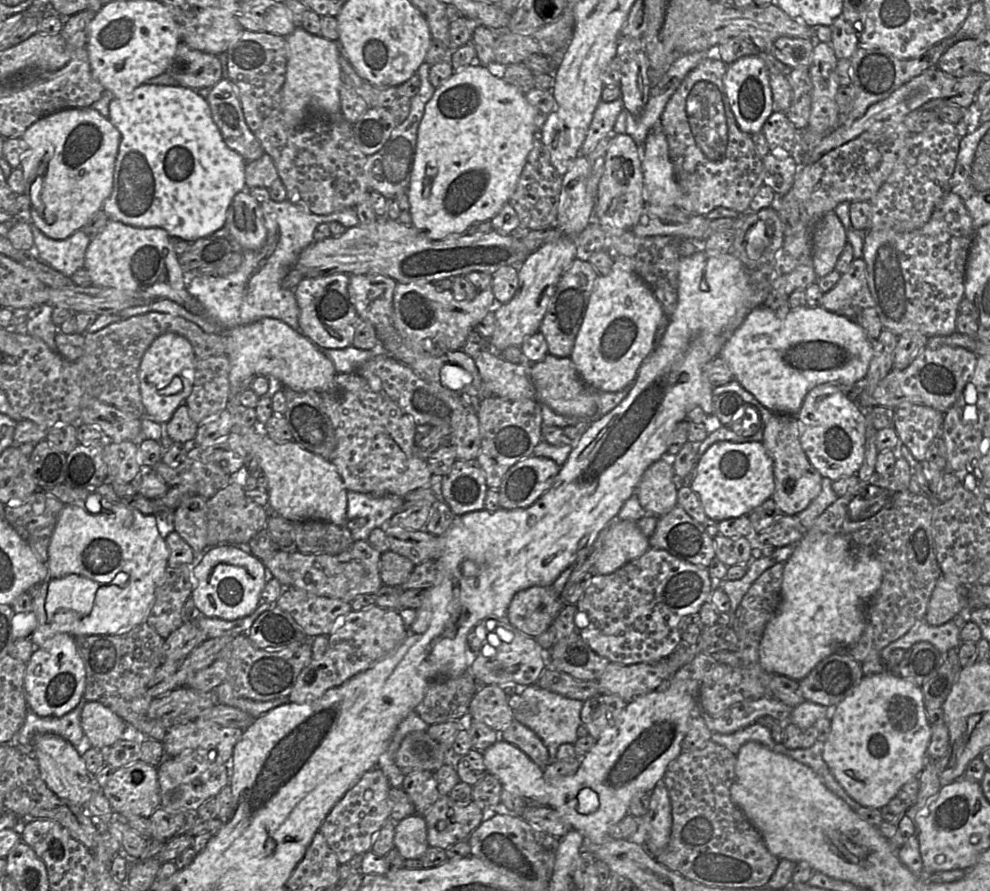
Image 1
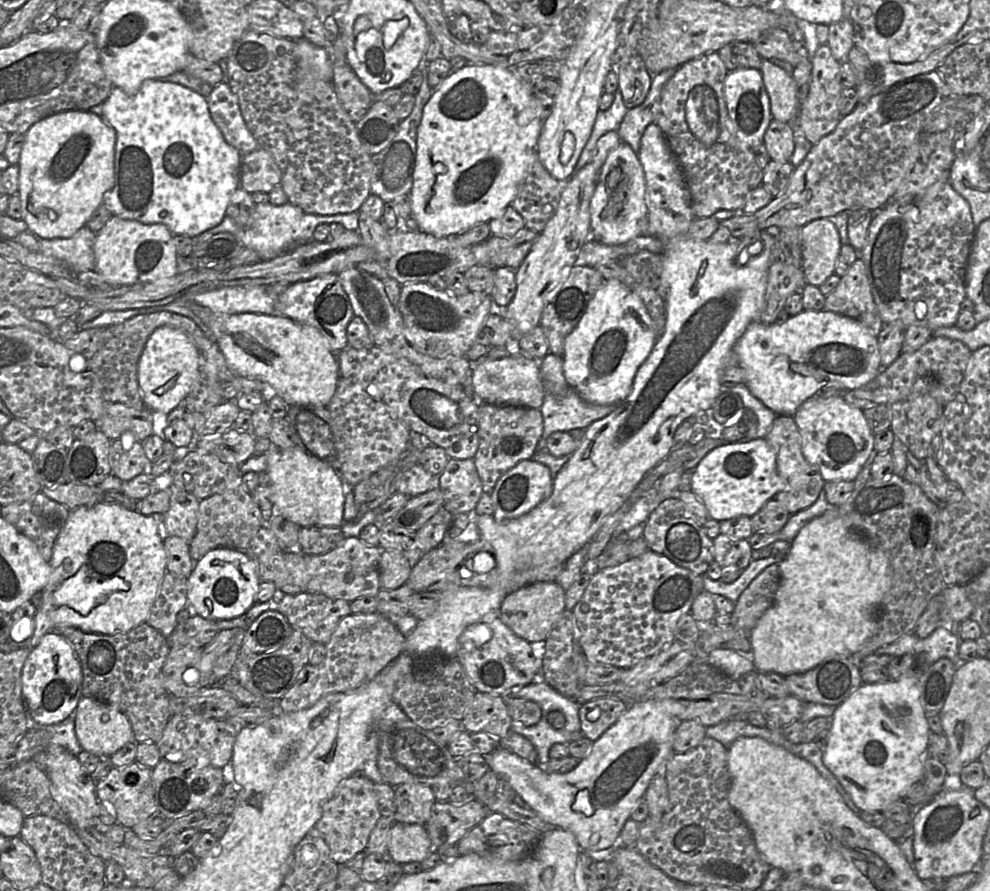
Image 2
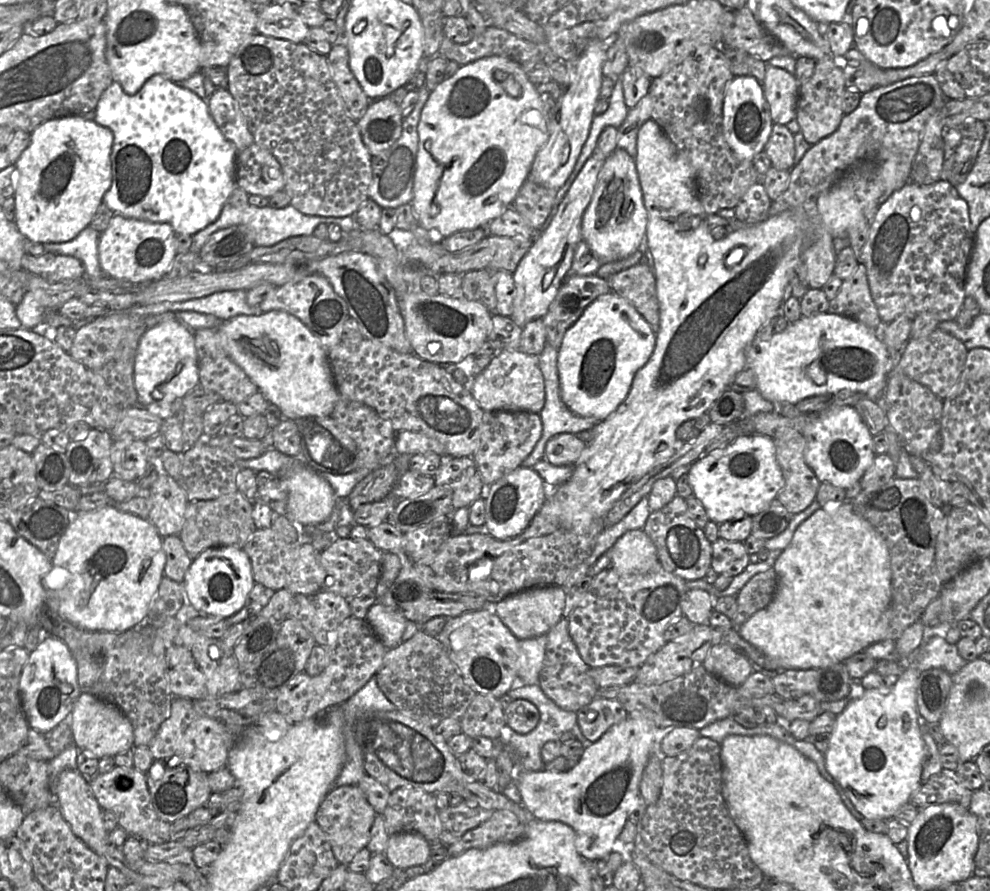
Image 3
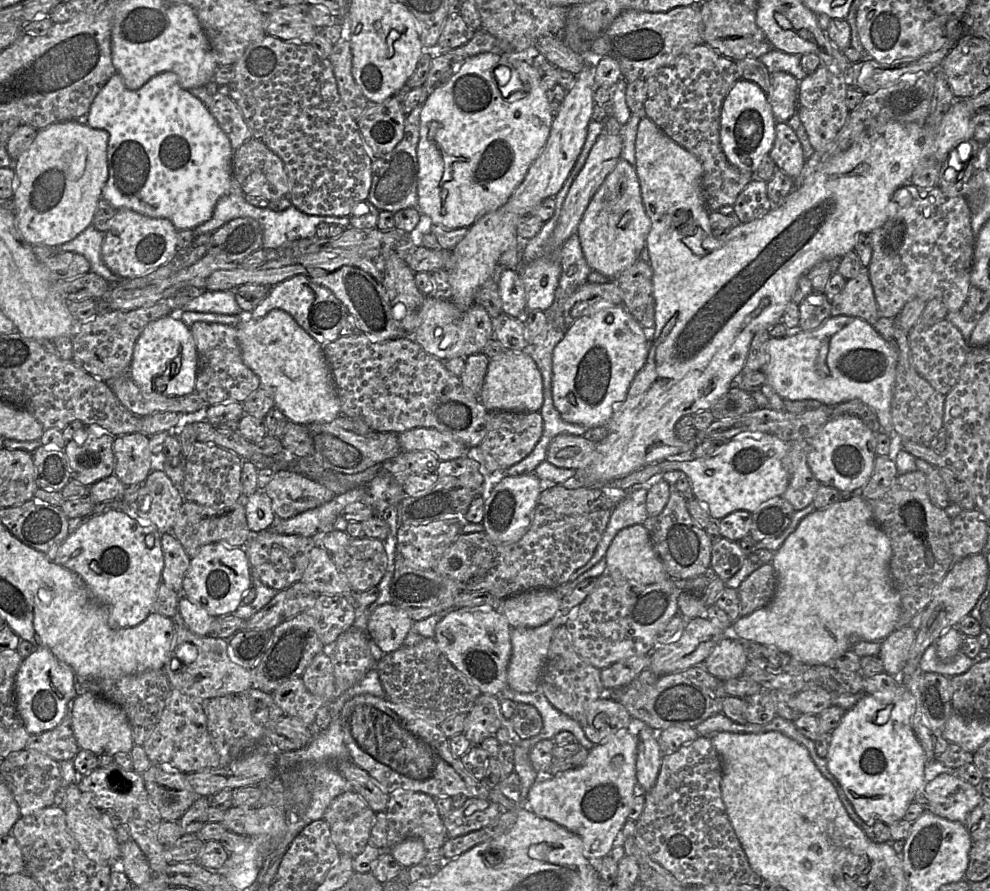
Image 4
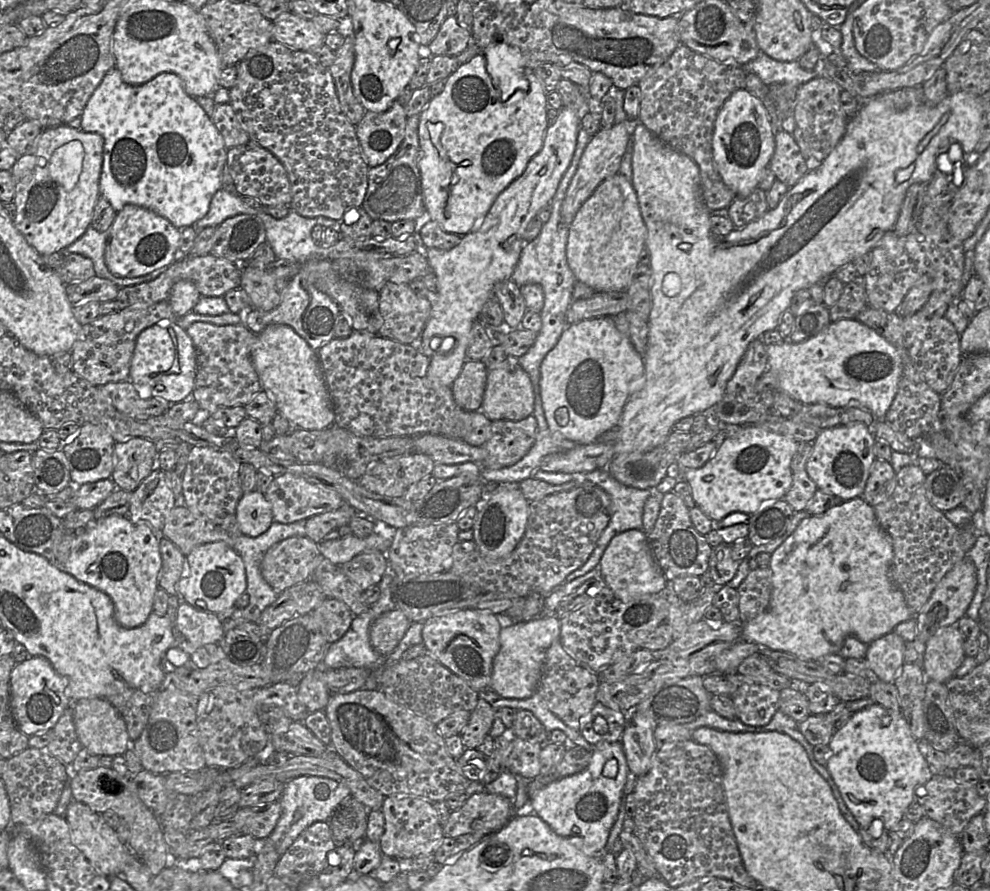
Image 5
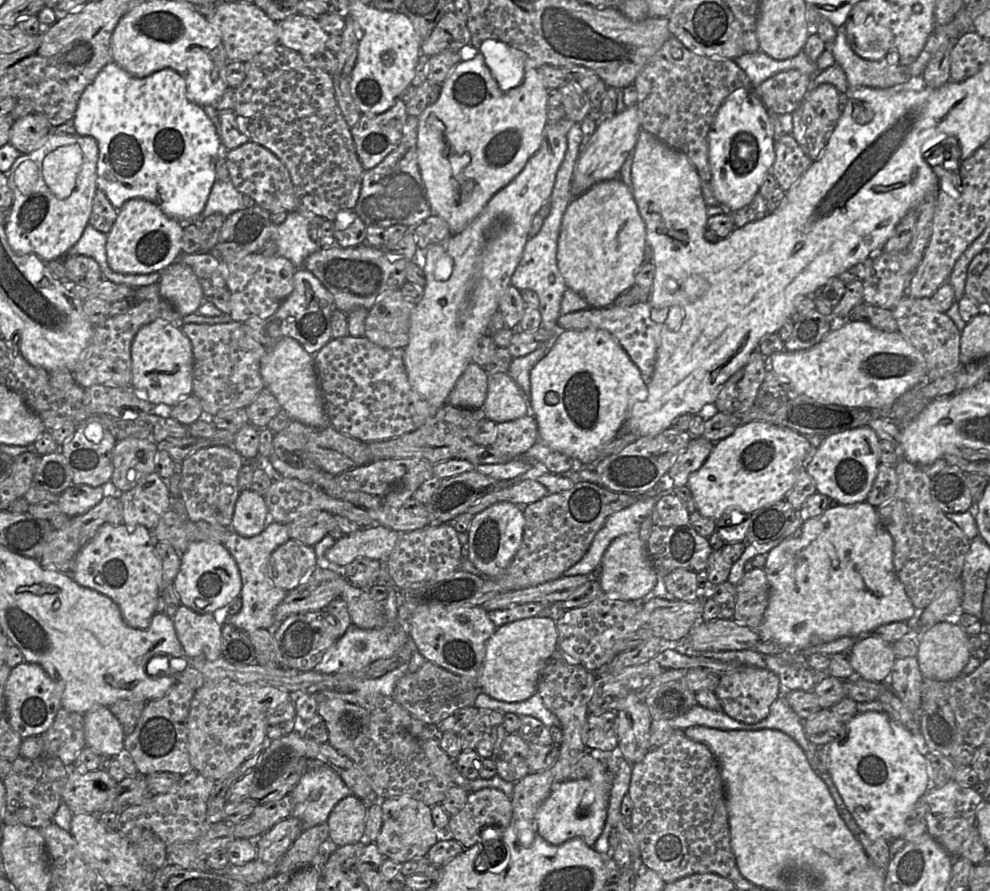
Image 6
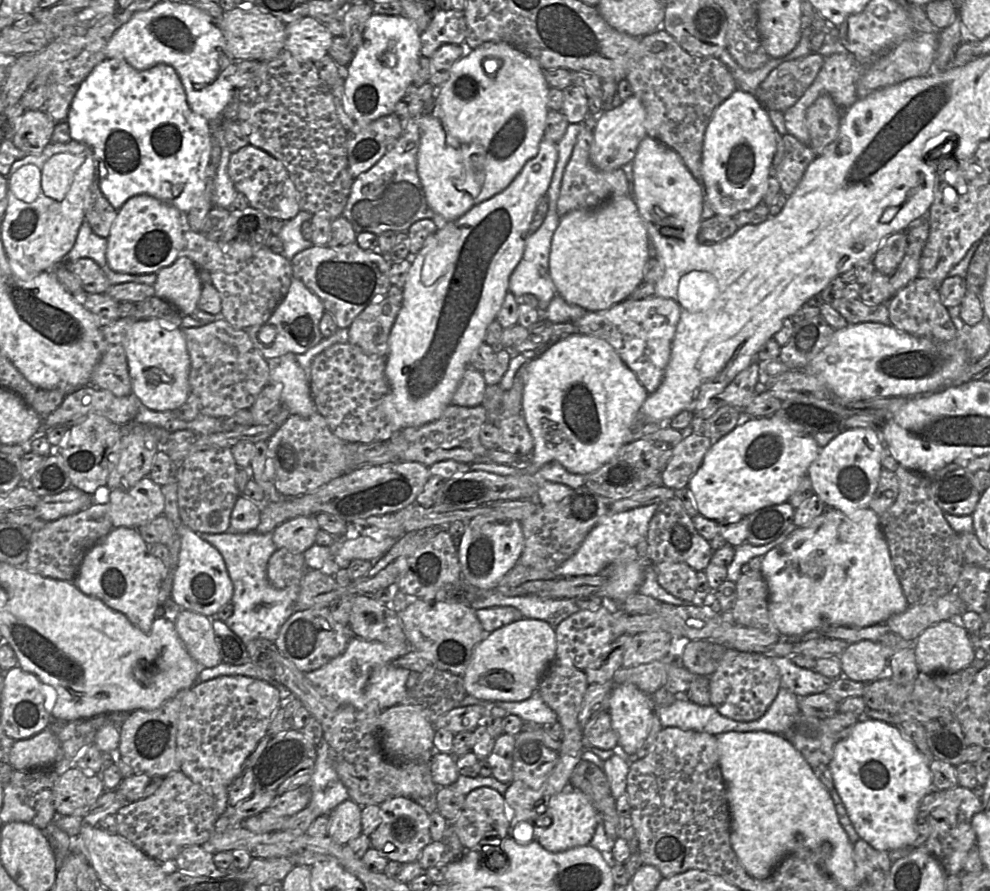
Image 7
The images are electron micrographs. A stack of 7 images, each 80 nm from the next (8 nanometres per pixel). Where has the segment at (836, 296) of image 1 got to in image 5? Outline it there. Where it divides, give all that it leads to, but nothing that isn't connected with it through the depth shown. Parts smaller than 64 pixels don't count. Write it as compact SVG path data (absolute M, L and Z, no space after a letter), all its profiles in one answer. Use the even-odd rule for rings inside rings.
M858 275L853 281L845 284L844 291L834 306L829 308L831 322L840 319L855 319L869 306L866 294L866 280Z

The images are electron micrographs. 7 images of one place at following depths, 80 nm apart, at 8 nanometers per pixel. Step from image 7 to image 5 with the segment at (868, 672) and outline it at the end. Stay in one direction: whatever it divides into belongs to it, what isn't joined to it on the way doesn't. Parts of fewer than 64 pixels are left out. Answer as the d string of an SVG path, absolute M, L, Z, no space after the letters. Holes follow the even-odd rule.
M892 631L868 644L864 658L880 680L894 682L904 664L906 642L911 641L905 641Z

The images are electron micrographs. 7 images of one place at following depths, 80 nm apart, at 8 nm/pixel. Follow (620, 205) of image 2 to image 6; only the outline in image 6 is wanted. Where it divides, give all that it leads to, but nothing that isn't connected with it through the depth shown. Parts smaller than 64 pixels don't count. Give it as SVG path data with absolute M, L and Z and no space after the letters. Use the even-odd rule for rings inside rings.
M617 177L572 199L561 222L557 265L568 289L581 295L590 307L605 308L635 285L645 246L646 226L632 190Z

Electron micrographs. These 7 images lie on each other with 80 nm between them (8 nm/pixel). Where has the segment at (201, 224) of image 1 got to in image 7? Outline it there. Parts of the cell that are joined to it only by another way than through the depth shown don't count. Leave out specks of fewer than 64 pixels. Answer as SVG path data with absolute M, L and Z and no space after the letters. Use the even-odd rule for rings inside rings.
M106 59L100 62L79 86L70 106L67 123L70 127L70 137L72 140L91 148L95 158L95 179L102 194L114 209L119 210L133 196L148 195L174 206L183 214L187 214L202 196L207 183L207 168L211 157L211 128L209 122L204 117L191 110L182 82L172 66L158 64L148 70L139 71L122 59Z

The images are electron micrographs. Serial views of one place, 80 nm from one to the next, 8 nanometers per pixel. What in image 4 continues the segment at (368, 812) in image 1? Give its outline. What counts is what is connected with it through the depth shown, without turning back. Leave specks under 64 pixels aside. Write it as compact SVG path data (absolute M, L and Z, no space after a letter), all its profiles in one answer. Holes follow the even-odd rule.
M347 791L334 798L326 809L323 819L329 825L332 839L339 852L355 858L368 844L375 815L376 812L369 807L357 792Z

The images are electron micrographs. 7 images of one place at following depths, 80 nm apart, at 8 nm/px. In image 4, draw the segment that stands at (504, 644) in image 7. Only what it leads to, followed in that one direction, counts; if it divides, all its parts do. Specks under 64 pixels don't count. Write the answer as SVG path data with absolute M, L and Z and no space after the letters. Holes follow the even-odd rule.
M560 611L547 623L533 628L512 628L510 637L512 645L512 655L507 668L507 686L517 692L532 693L540 688L540 678L548 656L550 644L553 638L554 631L557 627L565 625L568 617L564 617Z

